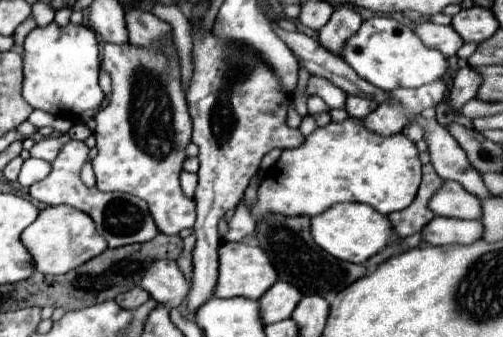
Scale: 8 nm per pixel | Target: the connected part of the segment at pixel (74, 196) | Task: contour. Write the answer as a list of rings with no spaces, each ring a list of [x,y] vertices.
[[[67,141],[59,155],[55,157],[55,161],[51,163],[51,173],[29,187],[29,195],[45,205],[71,205],[83,213],[87,213],[95,225],[99,235],[103,235],[109,243],[109,247],[123,247],[123,245],[131,245],[131,243],[147,243],[149,239],[153,239],[159,229],[155,227],[155,221],[151,219],[151,213],[147,209],[147,203],[143,203],[143,199],[137,199],[129,193],[101,193],[95,187],[85,187],[79,171],[83,167],[83,163],[87,161],[89,155],[89,147],[83,141]]]

